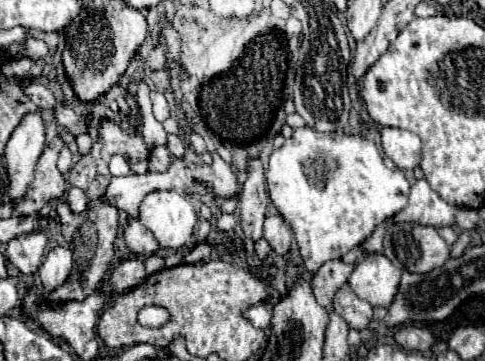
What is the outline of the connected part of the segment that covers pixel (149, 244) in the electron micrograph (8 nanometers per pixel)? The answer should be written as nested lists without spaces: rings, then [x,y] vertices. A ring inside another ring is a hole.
[[[127,218],[127,226],[123,230],[123,238],[125,238],[125,244],[131,252],[139,254],[139,256],[151,256],[157,252],[159,244],[155,242],[153,234],[135,218]]]

